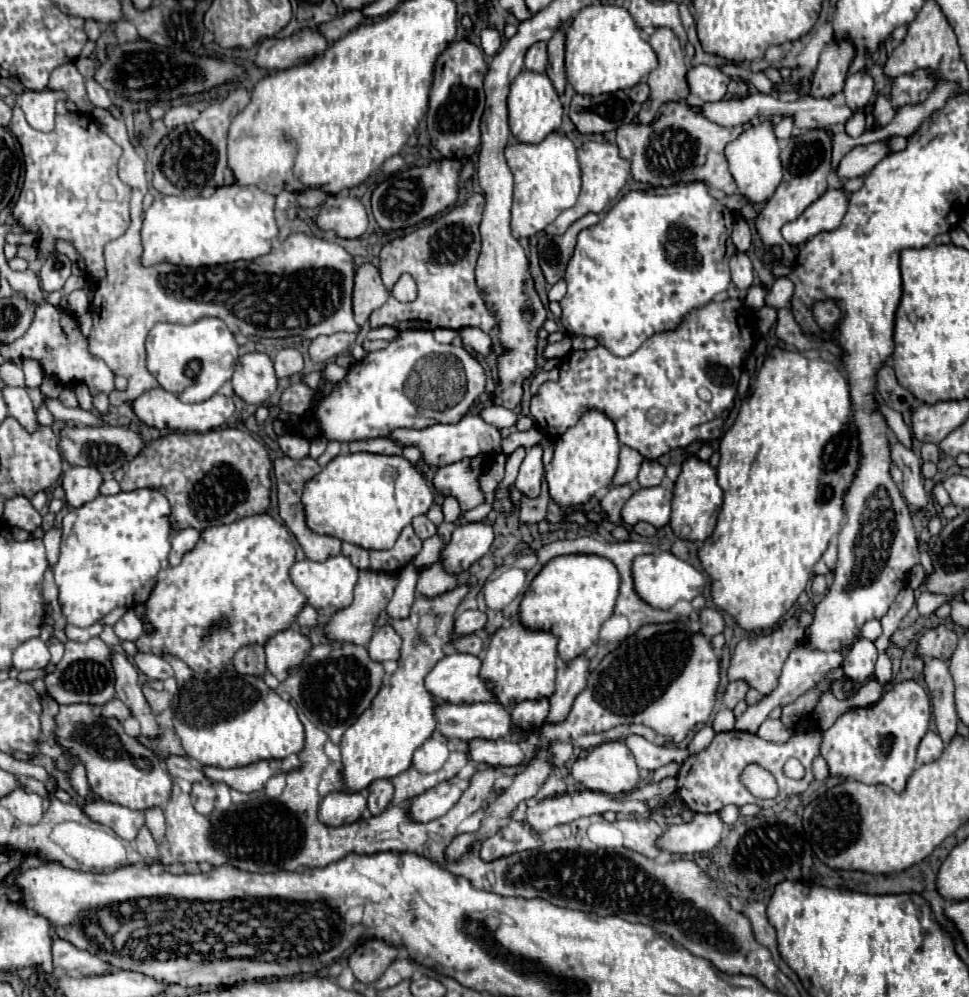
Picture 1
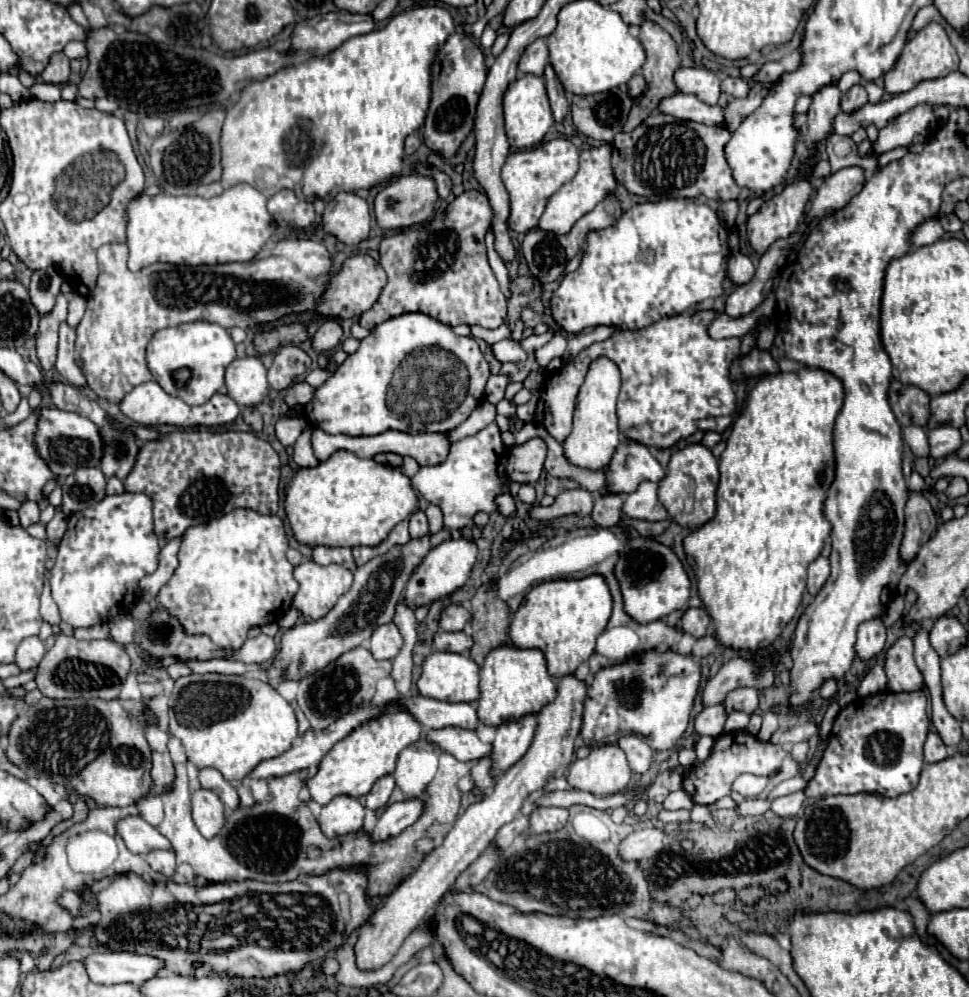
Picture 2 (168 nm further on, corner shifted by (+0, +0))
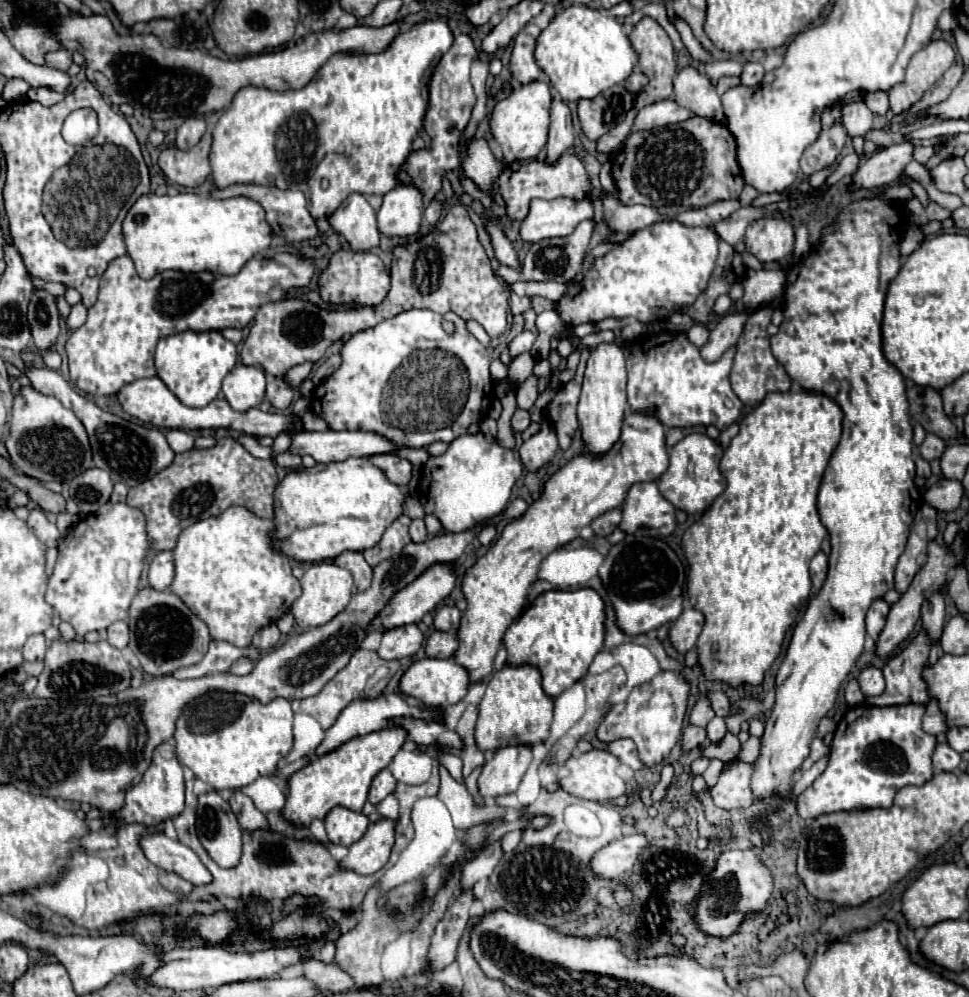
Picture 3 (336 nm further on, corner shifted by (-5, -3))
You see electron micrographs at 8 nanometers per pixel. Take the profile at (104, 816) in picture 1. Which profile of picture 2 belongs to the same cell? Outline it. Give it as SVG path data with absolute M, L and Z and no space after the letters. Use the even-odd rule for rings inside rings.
M128 816L118 822L118 834L124 840L126 848L134 854L146 854L154 848L172 850L172 844L162 836L154 826L150 826L140 816Z

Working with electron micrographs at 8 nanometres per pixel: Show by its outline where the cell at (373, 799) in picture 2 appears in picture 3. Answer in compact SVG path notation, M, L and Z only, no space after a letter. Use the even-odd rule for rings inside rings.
M387 769L387 771L381 771L381 773L373 779L373 783L371 783L369 801L371 801L373 805L381 803L389 793L395 791L395 787L397 787L397 781L395 781L395 777L391 775L391 771L389 771L389 769Z

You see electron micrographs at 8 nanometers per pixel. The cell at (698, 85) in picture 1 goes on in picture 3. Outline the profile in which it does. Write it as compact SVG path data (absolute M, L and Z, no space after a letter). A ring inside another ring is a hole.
M695 67L681 69L675 79L675 101L681 107L687 107L689 111L695 111L695 115L711 119L711 121L723 121L723 107L721 97L717 95L715 85L711 79L703 73L699 73Z

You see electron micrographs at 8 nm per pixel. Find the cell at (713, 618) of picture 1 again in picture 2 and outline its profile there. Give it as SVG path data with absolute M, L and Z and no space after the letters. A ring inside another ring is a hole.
M686 608L686 612L680 618L682 632L694 638L702 638L708 630L708 624L710 624L710 616L702 608Z

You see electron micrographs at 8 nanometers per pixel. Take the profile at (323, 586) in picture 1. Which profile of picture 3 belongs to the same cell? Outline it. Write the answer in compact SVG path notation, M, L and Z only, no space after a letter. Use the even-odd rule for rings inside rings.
M321 561L321 563L313 563L303 573L301 587L303 587L303 595L293 603L291 613L301 629L309 629L309 627L319 627L329 623L339 611L343 611L343 607L347 607L353 595L353 577L347 569L337 567L331 561Z

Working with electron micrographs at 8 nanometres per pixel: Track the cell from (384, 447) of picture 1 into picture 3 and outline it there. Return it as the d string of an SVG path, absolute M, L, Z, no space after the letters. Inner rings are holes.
M373 455L369 459L395 485L407 485L407 481L411 479L411 463L407 459L403 459L403 457L399 457L399 455Z

